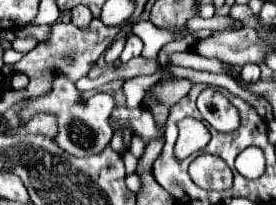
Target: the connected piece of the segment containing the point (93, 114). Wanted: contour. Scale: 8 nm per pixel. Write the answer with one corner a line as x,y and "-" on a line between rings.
56,71
52,77
50,91
44,95
38,95
38,97
28,97
24,107
18,113
18,119
20,119
20,127
24,127
38,113
54,115
56,125
58,125
54,143
74,157
86,157
86,155
92,155
92,153
98,153
100,149
104,149
104,145
112,139
112,129
108,125
108,117
110,117
112,109
114,109
112,95
100,93
100,95
92,95
92,97
84,99
76,87
76,83
72,79
68,79
64,73

